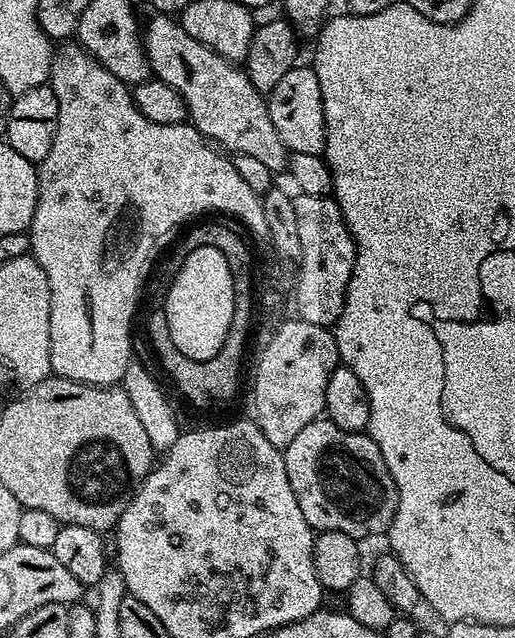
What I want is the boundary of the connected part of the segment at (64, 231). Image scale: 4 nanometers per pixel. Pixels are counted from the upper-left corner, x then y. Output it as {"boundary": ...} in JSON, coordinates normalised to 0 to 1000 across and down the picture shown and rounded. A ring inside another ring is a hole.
{"boundary":[[[150,64],[115,72],[97,96],[93,130],[109,144],[113,193],[101,234],[70,260],[74,312],[54,362],[58,398],[78,414],[97,453],[99,582],[161,605],[227,605],[256,566],[252,509],[315,378],[351,348],[367,350],[377,345],[367,342],[398,329],[449,335],[509,370],[517,367],[513,326],[505,306],[466,276],[452,252],[437,240],[421,241],[377,196],[295,194],[264,169],[254,136],[217,119]]]}

